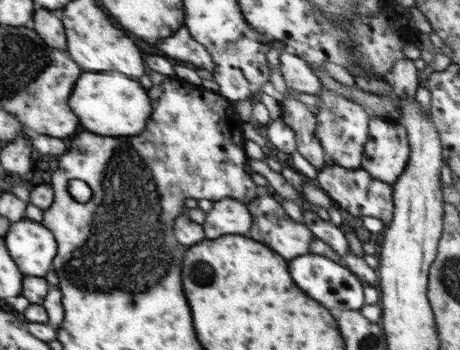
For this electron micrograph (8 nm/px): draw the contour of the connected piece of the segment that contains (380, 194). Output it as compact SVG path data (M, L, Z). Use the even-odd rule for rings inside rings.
M330 162L317 171L313 183L332 200L337 208L347 211L353 216L372 216L389 224L393 214L392 185L377 180L361 167L356 170L346 170Z

